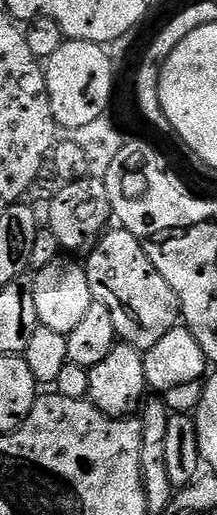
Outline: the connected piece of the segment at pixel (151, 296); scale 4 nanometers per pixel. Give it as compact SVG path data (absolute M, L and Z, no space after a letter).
M105 231L95 247L87 252L86 259L93 300L110 309L110 317L114 317L114 329L123 342L143 353L158 345L158 341L181 322L180 302L174 289L170 289L166 277L154 269L140 240L128 231Z

